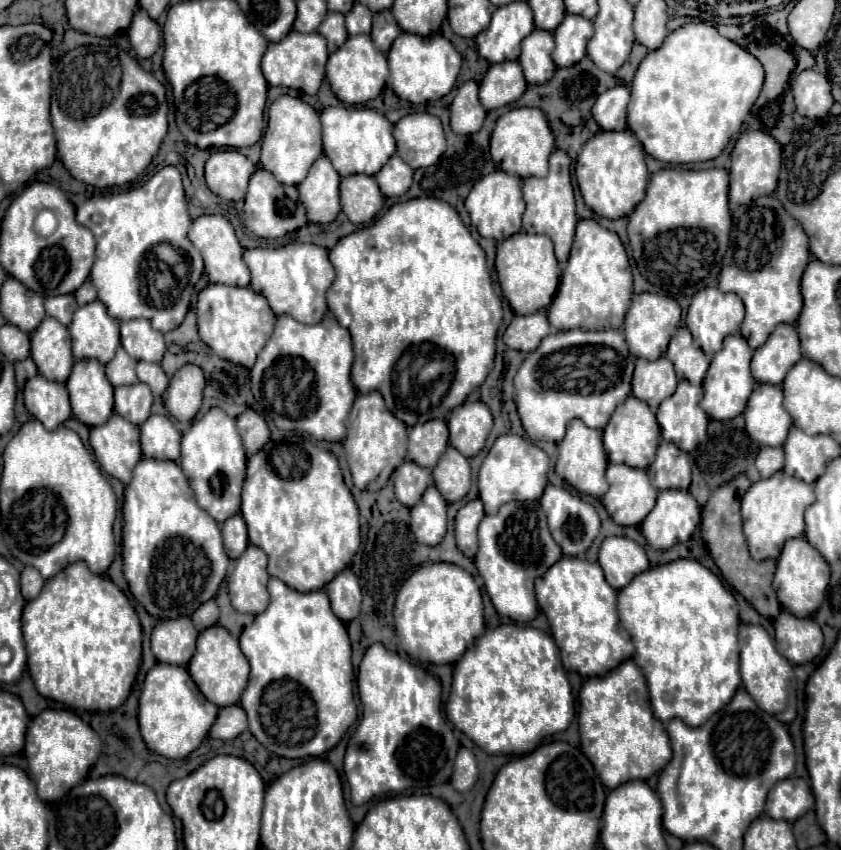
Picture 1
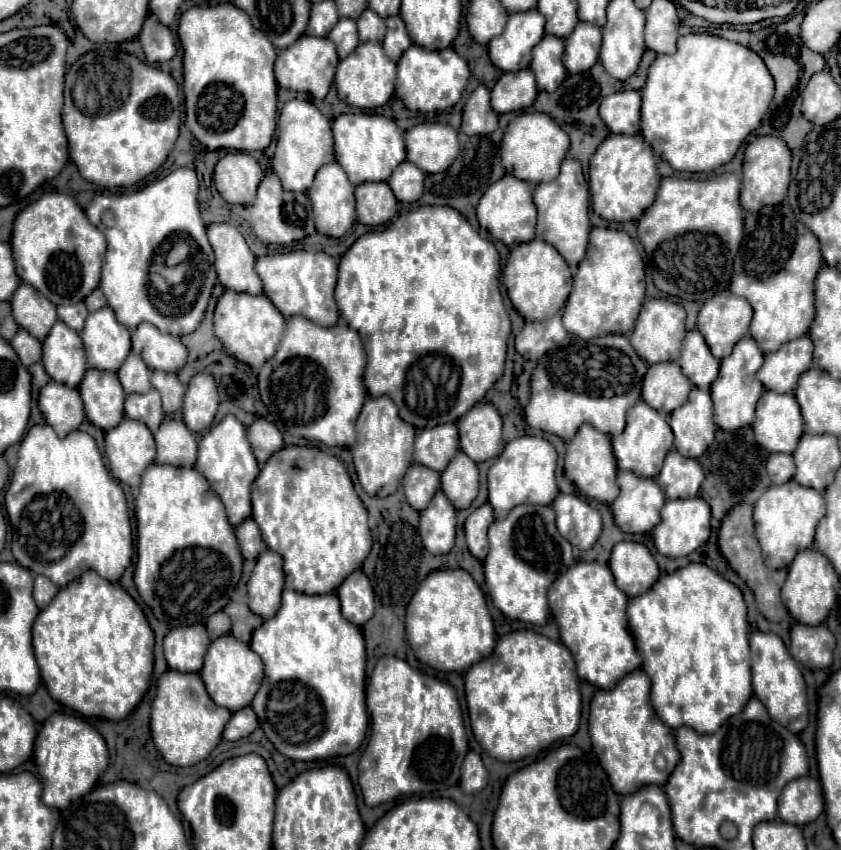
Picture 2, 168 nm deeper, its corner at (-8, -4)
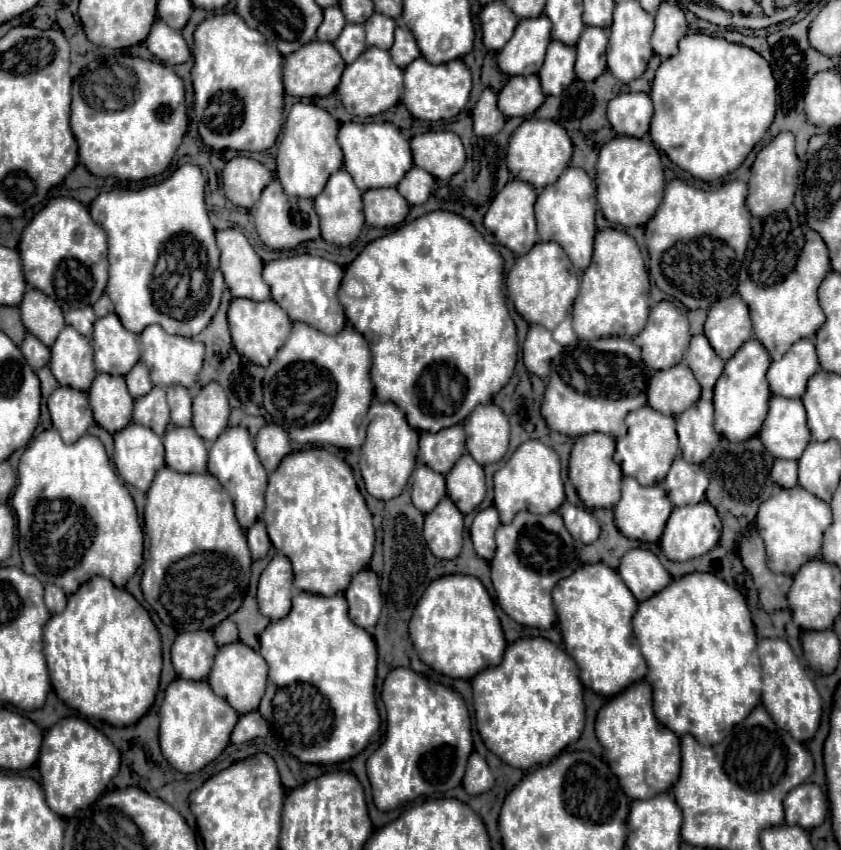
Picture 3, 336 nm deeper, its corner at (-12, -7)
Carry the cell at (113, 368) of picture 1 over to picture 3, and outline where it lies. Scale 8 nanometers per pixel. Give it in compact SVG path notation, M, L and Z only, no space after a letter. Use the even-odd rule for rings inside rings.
M136 363L136 367L132 367L132 371L126 375L126 385L132 397L146 395L154 387L144 363Z

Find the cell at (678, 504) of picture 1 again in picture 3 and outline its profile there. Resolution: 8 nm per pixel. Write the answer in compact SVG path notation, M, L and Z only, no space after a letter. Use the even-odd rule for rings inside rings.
M700 501L692 507L674 507L672 515L666 523L666 529L662 533L660 547L670 561L688 561L692 557L700 557L700 555L708 553L718 543L720 531L722 531L720 517L708 501Z

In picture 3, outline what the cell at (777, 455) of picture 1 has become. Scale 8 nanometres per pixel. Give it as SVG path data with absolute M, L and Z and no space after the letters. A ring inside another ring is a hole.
M776 459L770 471L772 479L782 485L782 487L794 487L798 483L798 467L796 461L786 461L786 459Z

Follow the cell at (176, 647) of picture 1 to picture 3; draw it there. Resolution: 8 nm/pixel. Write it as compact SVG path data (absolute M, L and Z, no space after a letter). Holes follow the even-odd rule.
M182 631L172 643L172 665L182 679L208 677L218 645L210 631Z

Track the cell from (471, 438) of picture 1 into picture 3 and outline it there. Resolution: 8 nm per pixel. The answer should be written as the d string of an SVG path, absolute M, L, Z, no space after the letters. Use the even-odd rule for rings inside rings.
M480 405L464 421L466 449L480 465L498 463L508 451L510 425L504 411L494 405Z

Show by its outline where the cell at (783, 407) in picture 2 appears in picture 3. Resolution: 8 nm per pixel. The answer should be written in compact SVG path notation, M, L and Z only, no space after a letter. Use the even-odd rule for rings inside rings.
M780 395L770 397L770 409L764 419L764 425L758 433L766 451L776 459L800 459L804 447L810 443L810 429L806 425L806 411L800 399L788 399Z

